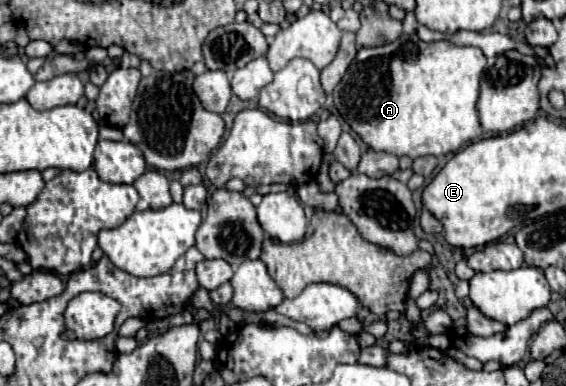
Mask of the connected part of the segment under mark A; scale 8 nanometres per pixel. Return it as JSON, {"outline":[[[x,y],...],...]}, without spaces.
{"outline":[[[402,34],[398,40],[382,44],[382,46],[374,46],[374,48],[360,48],[356,58],[352,60],[352,64],[348,66],[344,78],[340,80],[340,84],[334,88],[334,106],[338,108],[340,116],[350,124],[350,128],[376,152],[388,152],[388,154],[396,154],[396,156],[410,156],[410,158],[418,158],[418,156],[442,156],[442,154],[450,154],[456,152],[462,144],[472,142],[476,138],[482,136],[482,126],[478,120],[478,112],[476,112],[476,102],[478,102],[478,94],[480,94],[480,74],[486,66],[486,56],[482,54],[480,48],[476,46],[456,46],[450,40],[438,40],[438,42],[422,42],[416,34]]]}

